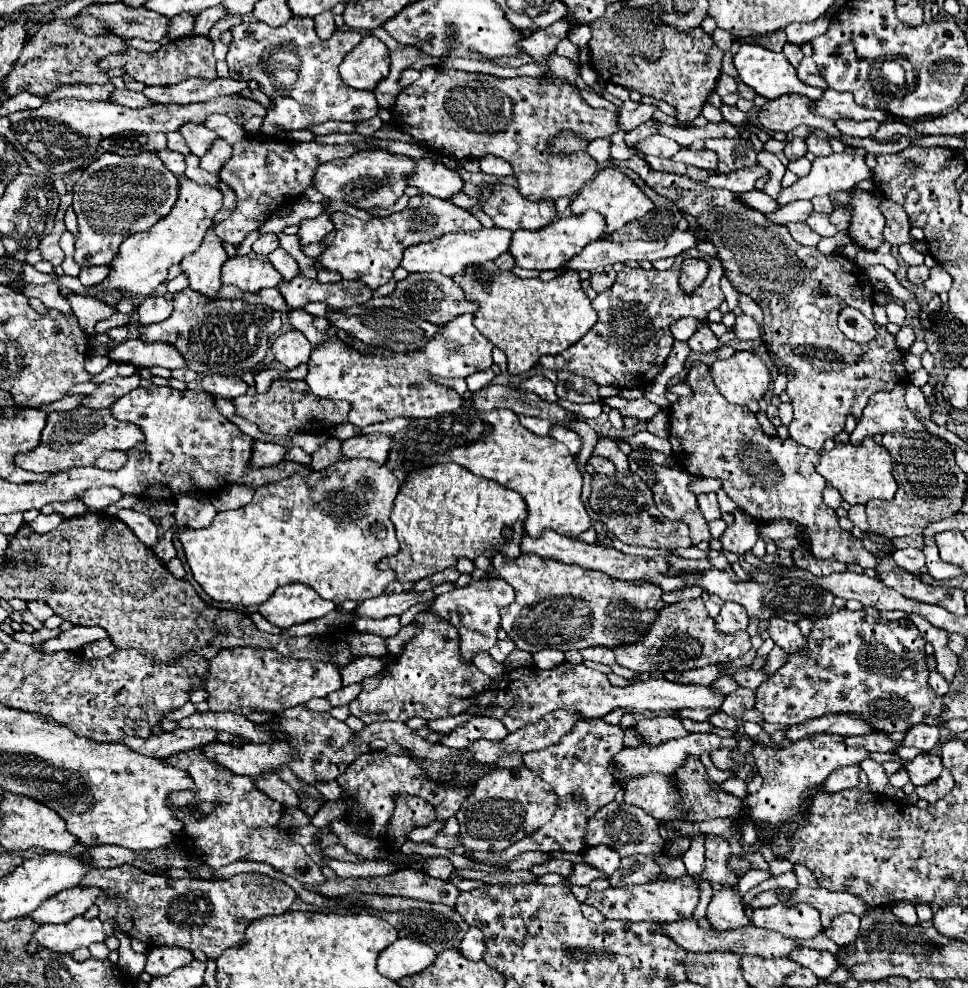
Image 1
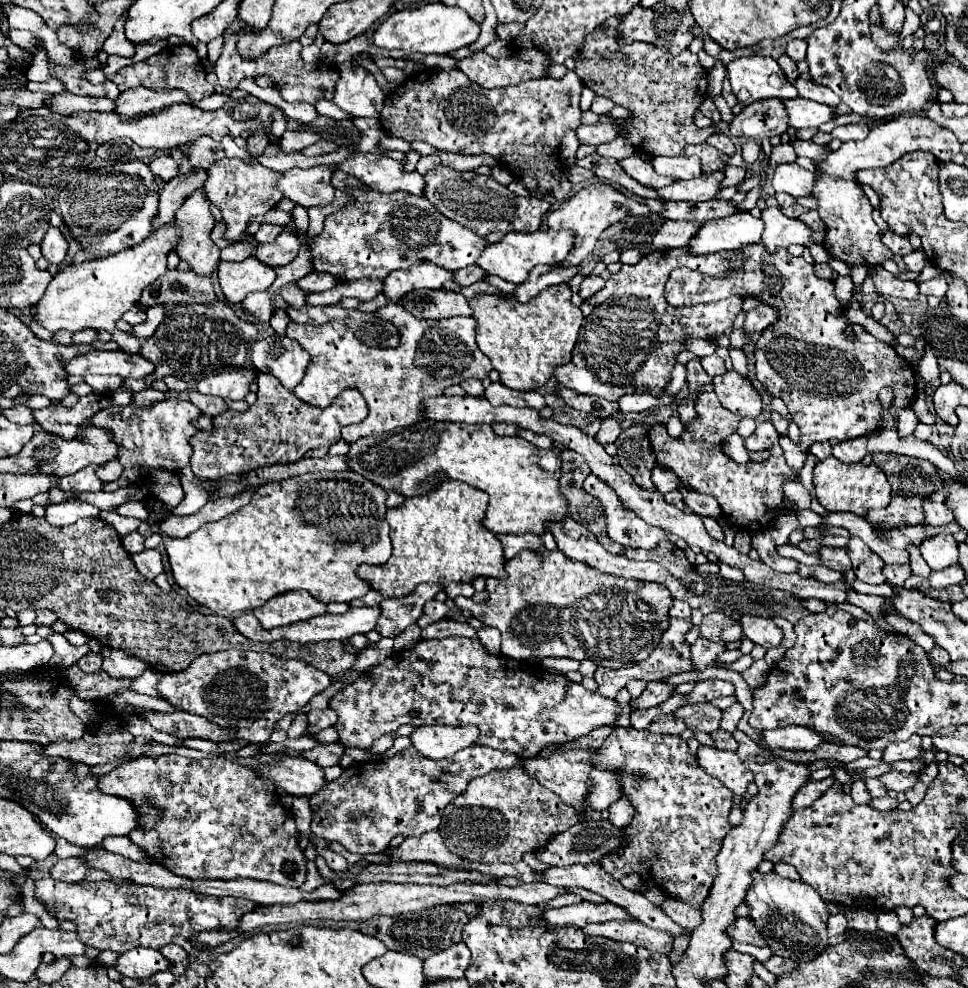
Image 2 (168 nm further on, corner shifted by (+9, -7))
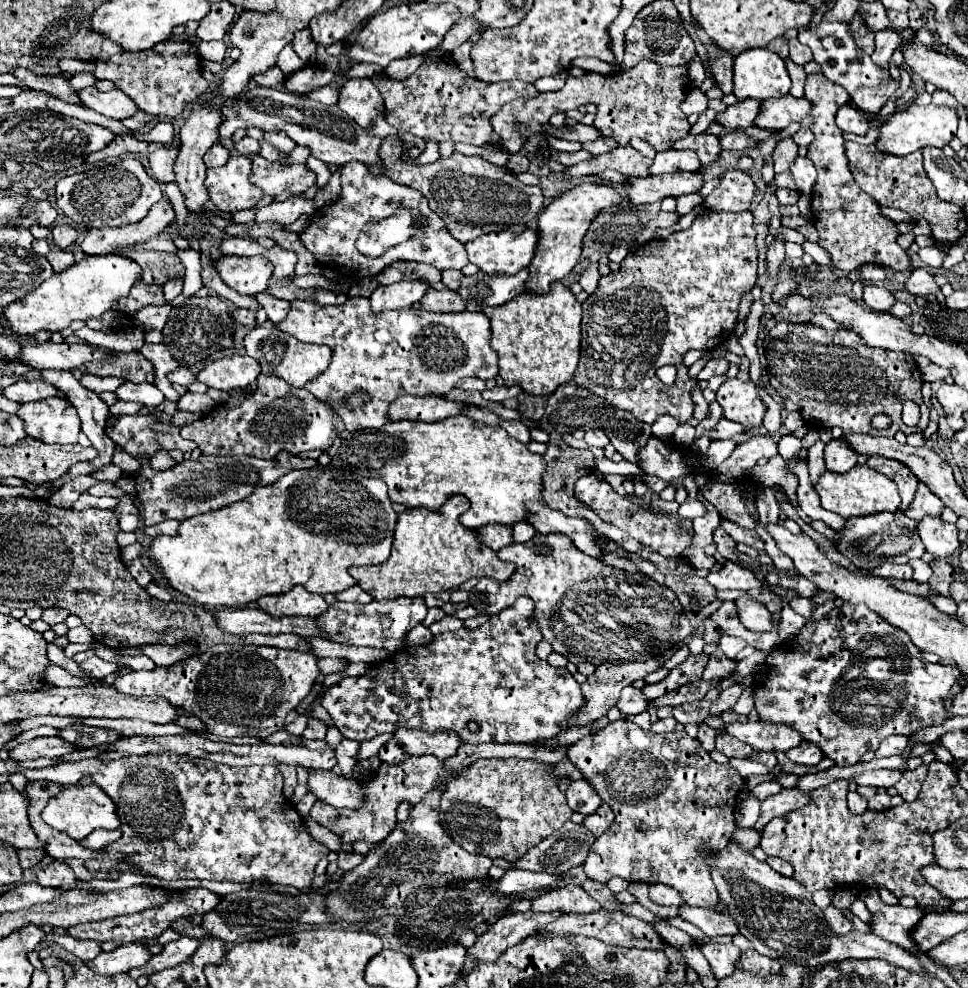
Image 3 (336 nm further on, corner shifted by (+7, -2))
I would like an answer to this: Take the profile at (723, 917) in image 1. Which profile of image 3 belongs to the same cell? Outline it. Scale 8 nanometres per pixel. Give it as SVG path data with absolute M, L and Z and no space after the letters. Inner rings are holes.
M737 828L735 834L733 834L733 840L745 848L745 850L755 850L759 846L759 840L761 840L761 832L757 832L755 828L749 828L749 830L743 830L743 828Z

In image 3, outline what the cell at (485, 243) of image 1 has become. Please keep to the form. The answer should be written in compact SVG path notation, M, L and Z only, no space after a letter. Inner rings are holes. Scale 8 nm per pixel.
M403 280L391 286L379 286L371 294L371 310L373 314L381 314L387 310L403 310L419 302L419 298L425 294L429 284L419 280Z

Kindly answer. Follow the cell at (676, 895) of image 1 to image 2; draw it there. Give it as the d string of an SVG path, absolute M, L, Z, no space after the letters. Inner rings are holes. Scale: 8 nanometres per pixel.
M581 901L571 907L559 907L559 909L547 909L545 921L553 927L561 925L575 925L585 927L587 923L605 923L605 921L633 921L633 915L627 911L621 911L621 907L605 901L605 903L589 903Z

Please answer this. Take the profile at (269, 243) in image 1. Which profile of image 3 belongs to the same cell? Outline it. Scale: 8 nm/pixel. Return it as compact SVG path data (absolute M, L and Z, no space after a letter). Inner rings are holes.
M295 194L287 198L285 202L273 202L269 206L263 206L255 212L257 222L279 222L283 226L295 222L299 216L313 216L315 200L307 198L305 194Z

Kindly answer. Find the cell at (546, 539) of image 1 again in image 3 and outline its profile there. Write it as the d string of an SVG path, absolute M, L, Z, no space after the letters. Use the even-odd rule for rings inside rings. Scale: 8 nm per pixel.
M487 524L487 526L481 526L477 530L479 534L479 540L489 546L491 550L499 552L503 546L509 546L513 540L511 540L511 528L509 526L495 526L495 524Z

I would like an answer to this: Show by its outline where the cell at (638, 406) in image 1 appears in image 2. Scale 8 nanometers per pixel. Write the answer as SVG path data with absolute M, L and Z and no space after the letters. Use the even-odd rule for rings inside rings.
M613 415L613 417L607 417L607 419L603 421L603 425L601 425L599 433L597 433L597 441L599 441L599 443L603 443L603 445L613 443L613 441L621 435L621 429L623 429L621 419L617 419L615 415Z

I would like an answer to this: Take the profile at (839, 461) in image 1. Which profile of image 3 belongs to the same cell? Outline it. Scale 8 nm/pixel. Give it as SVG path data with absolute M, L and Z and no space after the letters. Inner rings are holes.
M853 466L847 474L825 472L819 478L819 482L815 484L815 490L821 498L821 506L843 518L867 516L867 514L875 514L875 512L897 512L899 502L901 502L895 482L869 466Z

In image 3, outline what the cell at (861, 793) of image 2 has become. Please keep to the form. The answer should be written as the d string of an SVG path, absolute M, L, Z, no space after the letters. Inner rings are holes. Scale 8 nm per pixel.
M849 792L847 800L849 800L849 810L851 810L853 814L863 814L863 812L867 810L867 802L865 802L865 798L859 796L857 792Z

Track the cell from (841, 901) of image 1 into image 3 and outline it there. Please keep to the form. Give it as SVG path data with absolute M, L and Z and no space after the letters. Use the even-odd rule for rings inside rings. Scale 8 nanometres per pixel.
M729 842L723 850L699 846L699 852L707 858L707 864L711 864L711 878L719 900L725 902L739 932L751 940L759 954L807 968L819 968L847 958L883 958L905 970L923 972L915 956L872 932L864 934L853 930L846 935L835 934L827 922L823 922L823 912L811 902L811 894L797 880L777 874L767 862L757 860L751 852L735 846L735 842Z

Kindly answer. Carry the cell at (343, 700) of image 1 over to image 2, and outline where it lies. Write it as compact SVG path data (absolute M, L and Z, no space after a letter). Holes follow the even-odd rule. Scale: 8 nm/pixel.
M327 707L323 711L313 709L307 713L307 717L309 717L309 725L311 725L309 733L317 733L317 731L321 731L325 727L333 727L337 723L337 713L331 711L331 707Z

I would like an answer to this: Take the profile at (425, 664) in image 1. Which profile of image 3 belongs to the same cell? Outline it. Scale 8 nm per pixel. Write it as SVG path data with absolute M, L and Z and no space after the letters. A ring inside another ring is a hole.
M523 596L513 606L491 616L483 626L469 630L459 628L435 636L427 646L409 646L397 650L385 662L377 662L365 676L343 678L323 696L323 708L333 718L343 738L363 742L383 732L397 732L399 728L439 732L451 730L459 734L463 744L483 742L539 742L557 736L567 728L567 716L579 712L583 706L583 694L579 684L565 668L553 668L547 660L537 658L535 648L541 642L539 626L533 618L533 602Z

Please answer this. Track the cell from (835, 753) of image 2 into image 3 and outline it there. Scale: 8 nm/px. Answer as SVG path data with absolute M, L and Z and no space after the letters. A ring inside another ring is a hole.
M801 742L799 746L787 750L787 758L793 760L795 764L807 764L815 766L823 760L823 752L817 746L811 746L811 742Z

